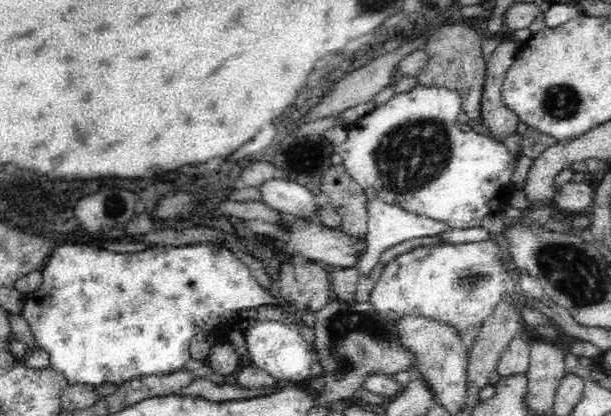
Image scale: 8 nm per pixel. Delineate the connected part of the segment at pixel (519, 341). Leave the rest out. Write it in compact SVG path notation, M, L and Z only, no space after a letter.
M517 336L509 342L507 350L501 354L499 364L497 364L497 372L501 374L501 378L509 378L515 374L527 374L529 362L531 362L529 340L523 336Z

